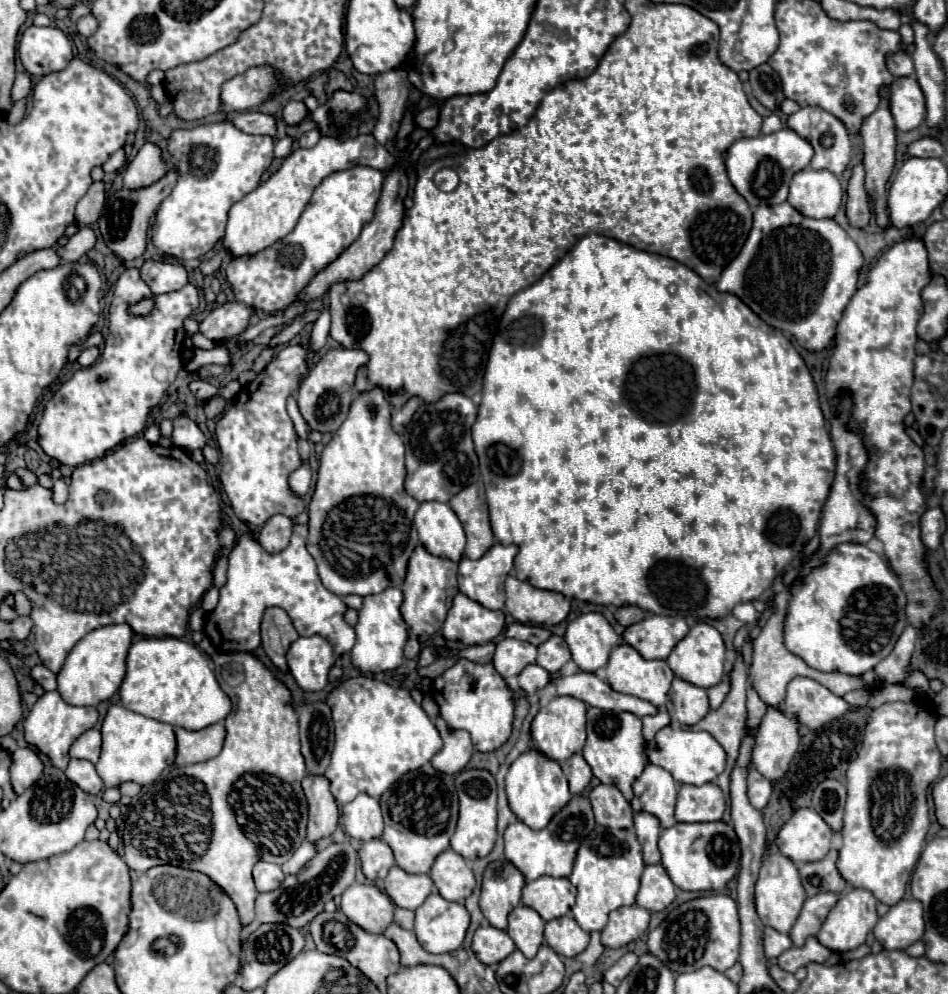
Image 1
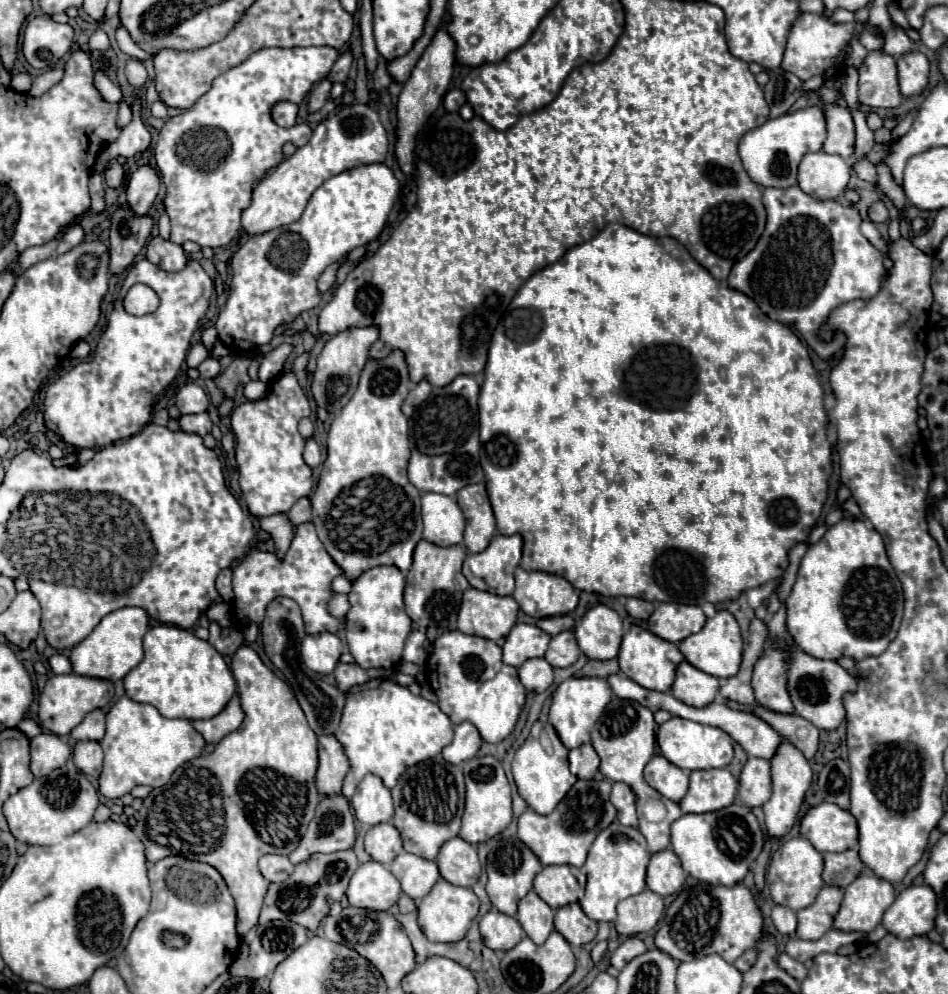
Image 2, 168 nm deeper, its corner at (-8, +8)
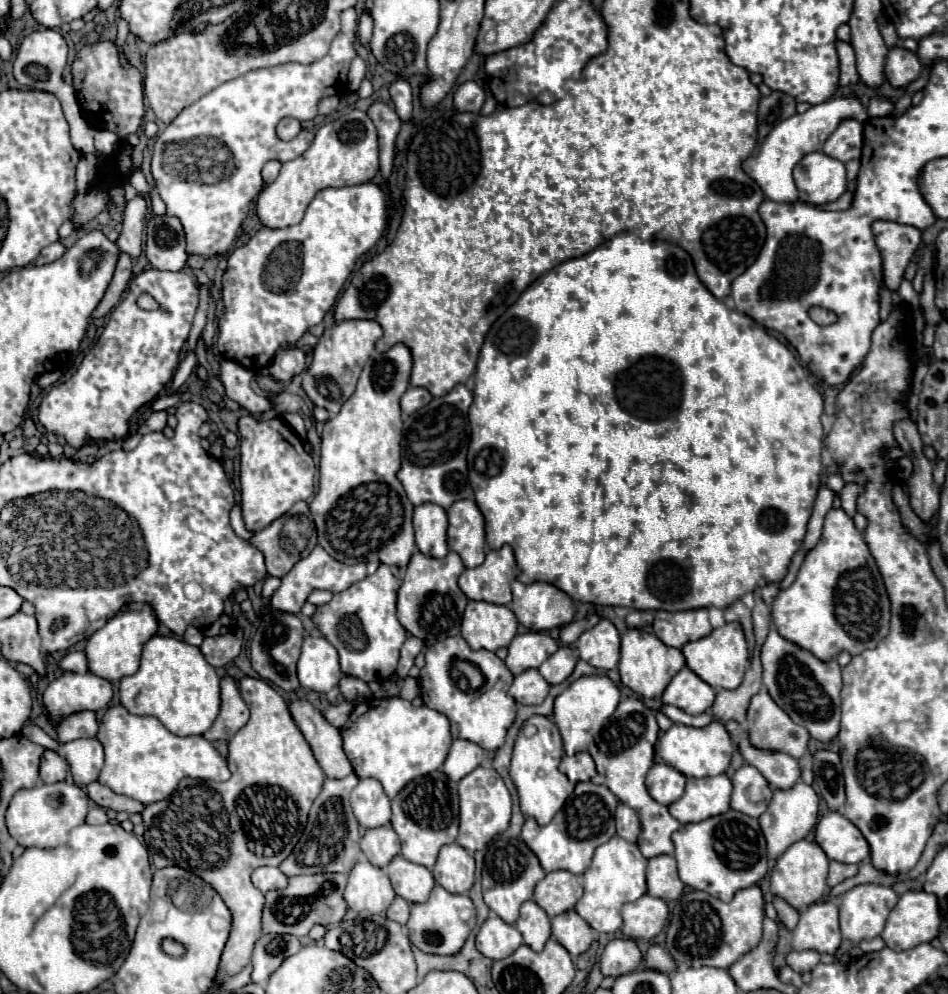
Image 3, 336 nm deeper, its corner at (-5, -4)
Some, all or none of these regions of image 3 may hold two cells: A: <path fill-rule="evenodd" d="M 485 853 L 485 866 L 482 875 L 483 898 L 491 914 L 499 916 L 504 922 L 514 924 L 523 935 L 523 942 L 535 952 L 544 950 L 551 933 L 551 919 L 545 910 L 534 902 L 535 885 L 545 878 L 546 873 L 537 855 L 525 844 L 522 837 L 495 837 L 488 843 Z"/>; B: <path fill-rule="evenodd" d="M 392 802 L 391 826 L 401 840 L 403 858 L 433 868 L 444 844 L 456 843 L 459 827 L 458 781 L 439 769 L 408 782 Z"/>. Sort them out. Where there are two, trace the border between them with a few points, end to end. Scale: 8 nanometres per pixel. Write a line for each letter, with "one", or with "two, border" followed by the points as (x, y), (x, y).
A: two, border (531, 899), (527, 899), (520, 906), (518, 918), (514, 923)
B: one

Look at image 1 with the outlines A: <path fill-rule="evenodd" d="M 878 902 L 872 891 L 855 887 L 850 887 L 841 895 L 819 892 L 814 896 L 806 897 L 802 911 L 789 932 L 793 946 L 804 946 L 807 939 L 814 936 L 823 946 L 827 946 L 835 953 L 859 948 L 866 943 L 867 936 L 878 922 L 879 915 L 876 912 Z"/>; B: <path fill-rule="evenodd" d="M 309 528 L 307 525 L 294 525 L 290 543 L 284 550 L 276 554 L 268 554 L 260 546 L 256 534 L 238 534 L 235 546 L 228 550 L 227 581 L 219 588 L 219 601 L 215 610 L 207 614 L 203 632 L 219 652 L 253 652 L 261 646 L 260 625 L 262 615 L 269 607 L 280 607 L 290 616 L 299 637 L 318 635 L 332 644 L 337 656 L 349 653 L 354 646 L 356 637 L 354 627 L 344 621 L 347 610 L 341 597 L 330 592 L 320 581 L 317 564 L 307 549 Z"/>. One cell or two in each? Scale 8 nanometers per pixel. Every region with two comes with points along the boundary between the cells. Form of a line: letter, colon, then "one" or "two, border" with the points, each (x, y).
A: two, border (839, 895), (829, 909), (816, 936)
B: one

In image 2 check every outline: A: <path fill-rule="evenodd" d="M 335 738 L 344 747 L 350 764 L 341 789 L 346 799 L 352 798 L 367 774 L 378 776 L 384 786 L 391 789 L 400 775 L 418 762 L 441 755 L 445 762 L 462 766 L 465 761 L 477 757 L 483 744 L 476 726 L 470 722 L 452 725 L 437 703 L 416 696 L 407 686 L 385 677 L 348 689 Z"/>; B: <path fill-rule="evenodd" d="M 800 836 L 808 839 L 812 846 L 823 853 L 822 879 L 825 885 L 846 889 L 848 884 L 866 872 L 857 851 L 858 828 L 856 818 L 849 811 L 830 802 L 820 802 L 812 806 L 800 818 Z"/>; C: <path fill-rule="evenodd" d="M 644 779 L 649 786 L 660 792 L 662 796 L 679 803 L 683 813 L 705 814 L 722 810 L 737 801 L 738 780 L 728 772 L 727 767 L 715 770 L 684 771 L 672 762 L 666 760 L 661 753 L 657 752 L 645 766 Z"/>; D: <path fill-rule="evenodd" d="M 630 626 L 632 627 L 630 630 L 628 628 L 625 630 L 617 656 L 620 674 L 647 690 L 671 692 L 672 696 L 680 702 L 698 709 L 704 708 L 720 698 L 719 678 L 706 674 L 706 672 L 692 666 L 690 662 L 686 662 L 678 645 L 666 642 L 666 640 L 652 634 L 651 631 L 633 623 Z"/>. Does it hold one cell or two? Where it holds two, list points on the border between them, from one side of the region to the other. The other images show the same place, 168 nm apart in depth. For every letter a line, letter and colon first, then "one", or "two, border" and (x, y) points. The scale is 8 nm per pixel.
A: two, border (453, 725), (452, 738), (441, 750), (441, 754)
B: two, border (856, 847), (853, 846), (842, 851), (823, 853)
C: two, border (690, 772), (688, 774), (687, 790), (679, 803)
D: two, border (684, 659), (676, 667), (671, 691)

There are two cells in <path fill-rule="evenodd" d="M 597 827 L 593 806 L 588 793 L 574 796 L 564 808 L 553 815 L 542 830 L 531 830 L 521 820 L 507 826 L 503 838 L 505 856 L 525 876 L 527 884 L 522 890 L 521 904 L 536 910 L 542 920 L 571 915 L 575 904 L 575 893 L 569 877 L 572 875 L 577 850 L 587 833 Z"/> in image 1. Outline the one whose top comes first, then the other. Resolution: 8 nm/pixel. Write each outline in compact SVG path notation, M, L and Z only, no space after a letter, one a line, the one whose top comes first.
M588 793L574 796L564 808L553 815L550 823L542 830L531 830L521 820L509 824L503 835L506 859L522 872L527 881L536 880L545 875L555 878L570 877L581 842L585 840L587 833L596 827Z
M540 876L536 880L527 881L522 890L521 904L536 910L542 920L549 922L571 915L575 893L569 877Z

